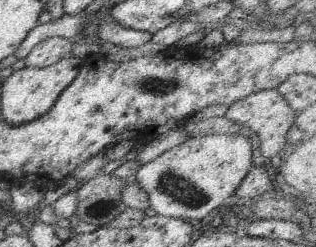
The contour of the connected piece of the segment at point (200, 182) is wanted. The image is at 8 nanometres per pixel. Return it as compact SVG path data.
M243 133L193 134L142 165L134 179L147 193L148 205L157 216L194 222L203 220L214 209L225 205L240 187L252 167L252 143Z

